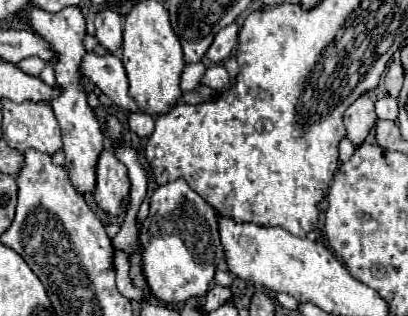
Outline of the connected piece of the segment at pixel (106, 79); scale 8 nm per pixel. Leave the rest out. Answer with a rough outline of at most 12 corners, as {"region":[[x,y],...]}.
{"region":[[86,53],[82,75],[128,113],[144,113],[128,95],[116,55]]}

